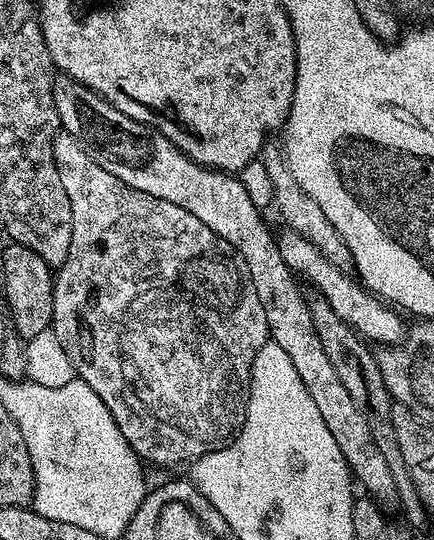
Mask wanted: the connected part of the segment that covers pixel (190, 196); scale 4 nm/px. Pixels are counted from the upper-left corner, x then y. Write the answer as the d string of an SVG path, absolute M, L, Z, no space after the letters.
M55 78L54 104L61 130L73 137L93 157L96 165L120 177L124 185L132 189L140 189L140 193L152 193L152 197L172 201L172 205L180 205L180 209L188 209L192 217L200 217L200 221L204 221L204 225L208 225L212 233L216 233L227 246L238 252L252 281L252 289L256 289L256 297L260 297L269 338L276 345L280 345L280 349L284 349L288 357L292 357L292 365L296 365L296 373L300 373L300 381L304 381L320 417L324 417L324 425L328 425L328 433L336 440L336 445L340 445L340 453L346 458L351 476L357 482L359 479L366 486L365 494L381 508L397 508L399 500L392 469L388 469L380 449L376 449L376 441L372 441L372 429L368 429L368 421L364 421L364 413L356 409L356 401L352 401L352 396L344 390L340 377L336 377L336 369L332 369L332 361L328 361L328 357L324 354L324 345L320 345L320 337L316 337L307 296L304 297L298 292L299 280L295 272L291 271L288 265L284 265L284 257L280 257L275 234L270 233L265 221L262 220L263 212L256 205L252 205L242 182L233 174L193 163L179 147L173 147L164 136L155 133L145 123L132 121L132 117L120 113L107 99L102 99L96 92L90 91L75 79Z

